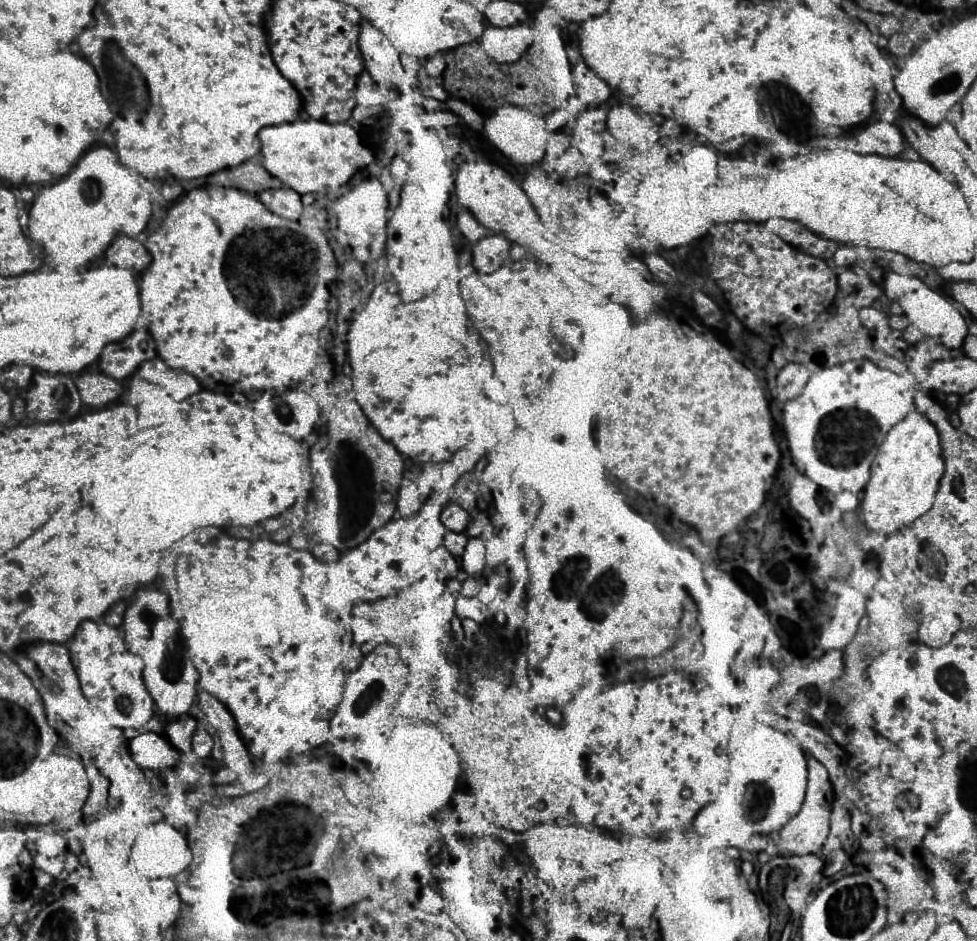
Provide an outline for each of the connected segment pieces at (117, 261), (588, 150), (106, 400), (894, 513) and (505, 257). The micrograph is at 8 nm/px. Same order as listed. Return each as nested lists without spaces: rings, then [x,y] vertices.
[[[118,234],[112,240],[112,244],[106,248],[104,256],[108,258],[110,264],[128,268],[132,272],[144,270],[146,264],[150,262],[150,252],[146,250],[146,246],[134,236],[126,236],[126,234]]]
[[[576,128],[572,134],[572,144],[584,156],[600,156],[606,150],[602,136],[594,130],[588,130],[588,128]]]
[[[84,370],[78,376],[76,386],[82,394],[82,400],[92,408],[102,408],[112,404],[122,392],[120,382],[114,380],[112,376],[106,376],[106,372],[102,370]]]
[[[918,410],[908,412],[906,418],[886,434],[886,440],[874,458],[872,478],[862,500],[866,526],[878,534],[890,534],[906,524],[912,524],[932,508],[942,474],[944,460],[936,426]]]
[[[486,236],[472,248],[472,264],[480,272],[492,272],[510,262],[510,242],[504,236]]]

